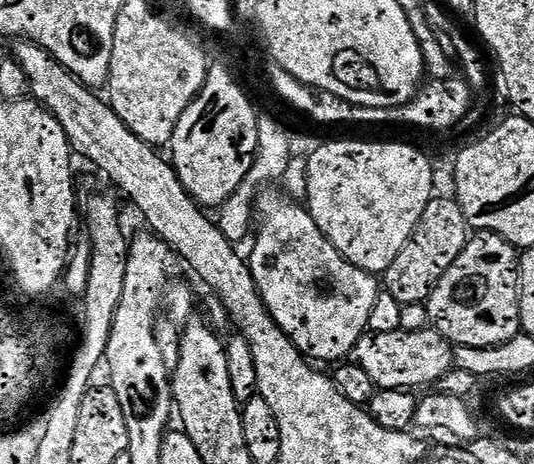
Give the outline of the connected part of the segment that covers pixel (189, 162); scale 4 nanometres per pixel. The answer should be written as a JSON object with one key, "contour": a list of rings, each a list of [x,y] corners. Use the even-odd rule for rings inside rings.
{"contour":[[[207,94],[207,98],[197,98],[199,102],[192,100],[181,120],[177,120],[177,128],[169,143],[169,161],[183,187],[200,207],[219,208],[237,191],[254,163],[260,115],[255,112],[251,98],[246,102],[243,98],[235,98],[239,106],[231,106],[231,110],[227,110],[227,118],[239,118],[239,126],[207,126],[203,118],[215,118],[215,114],[211,114],[211,110],[215,110],[215,106],[211,106],[211,94]],[[203,102],[207,102],[207,106],[203,106]]]}

